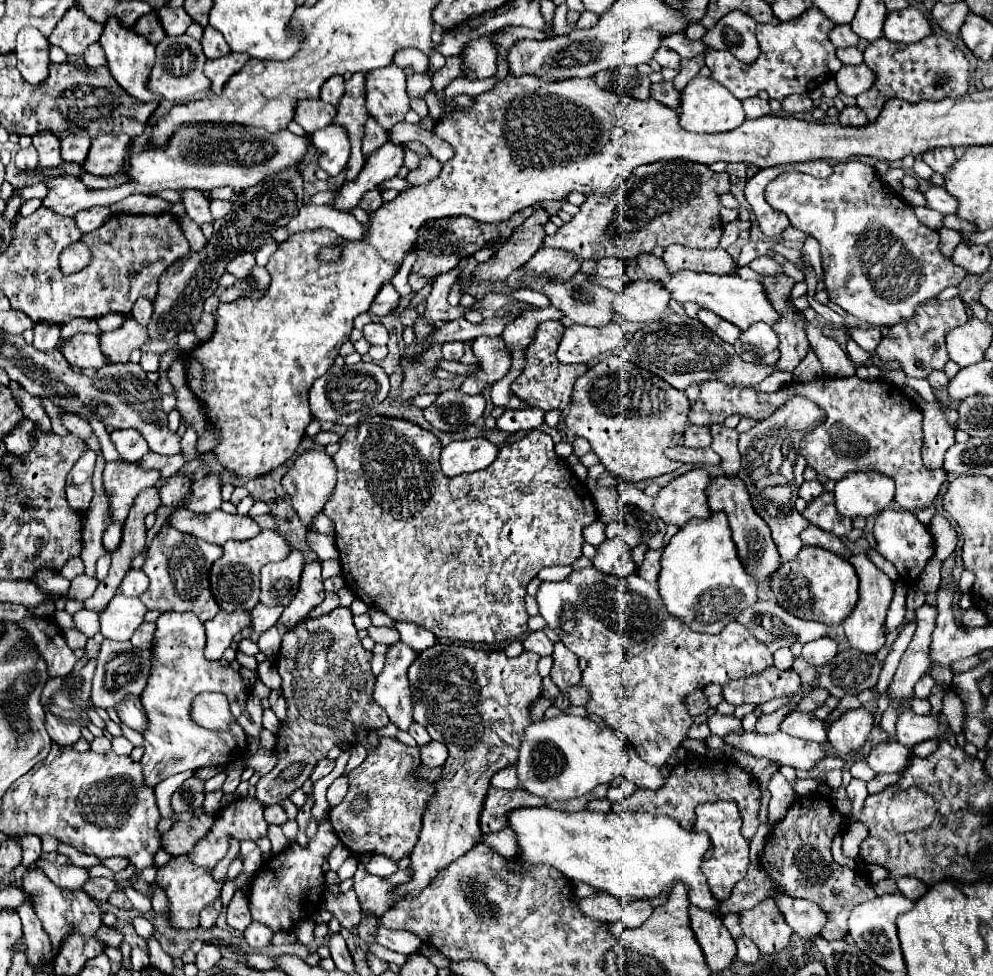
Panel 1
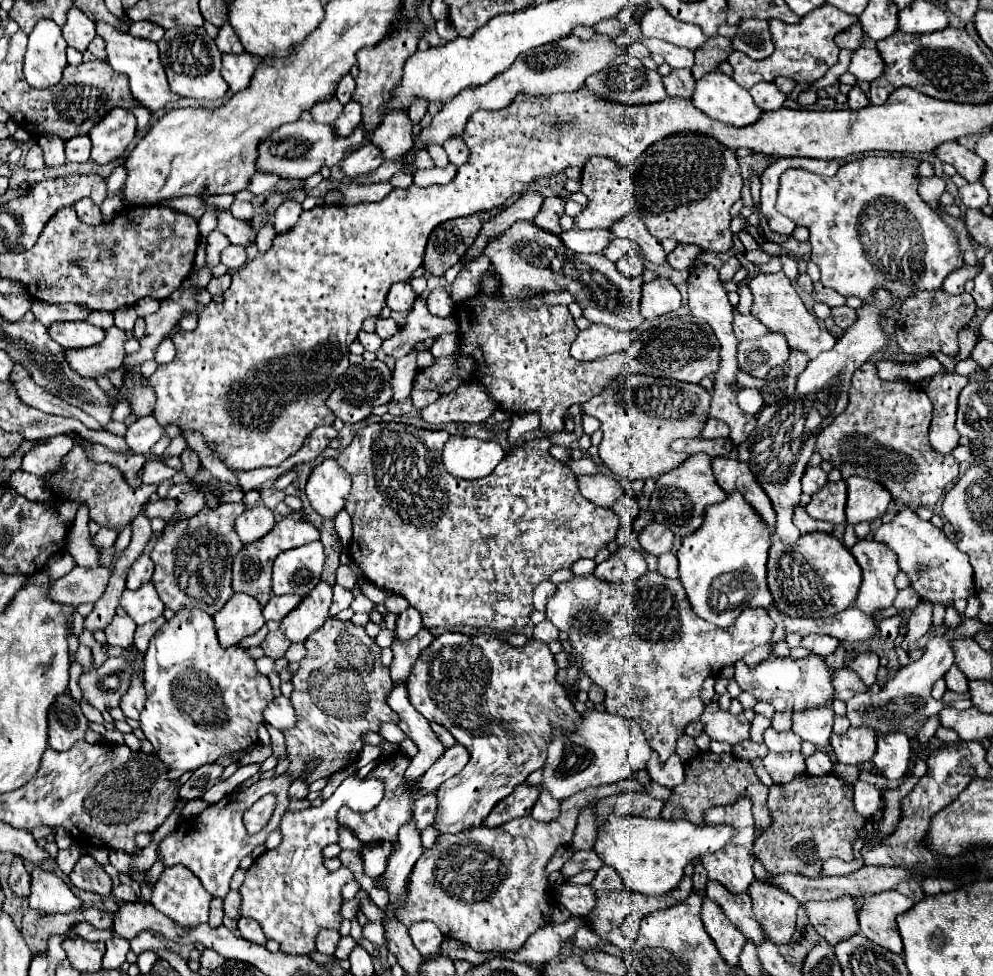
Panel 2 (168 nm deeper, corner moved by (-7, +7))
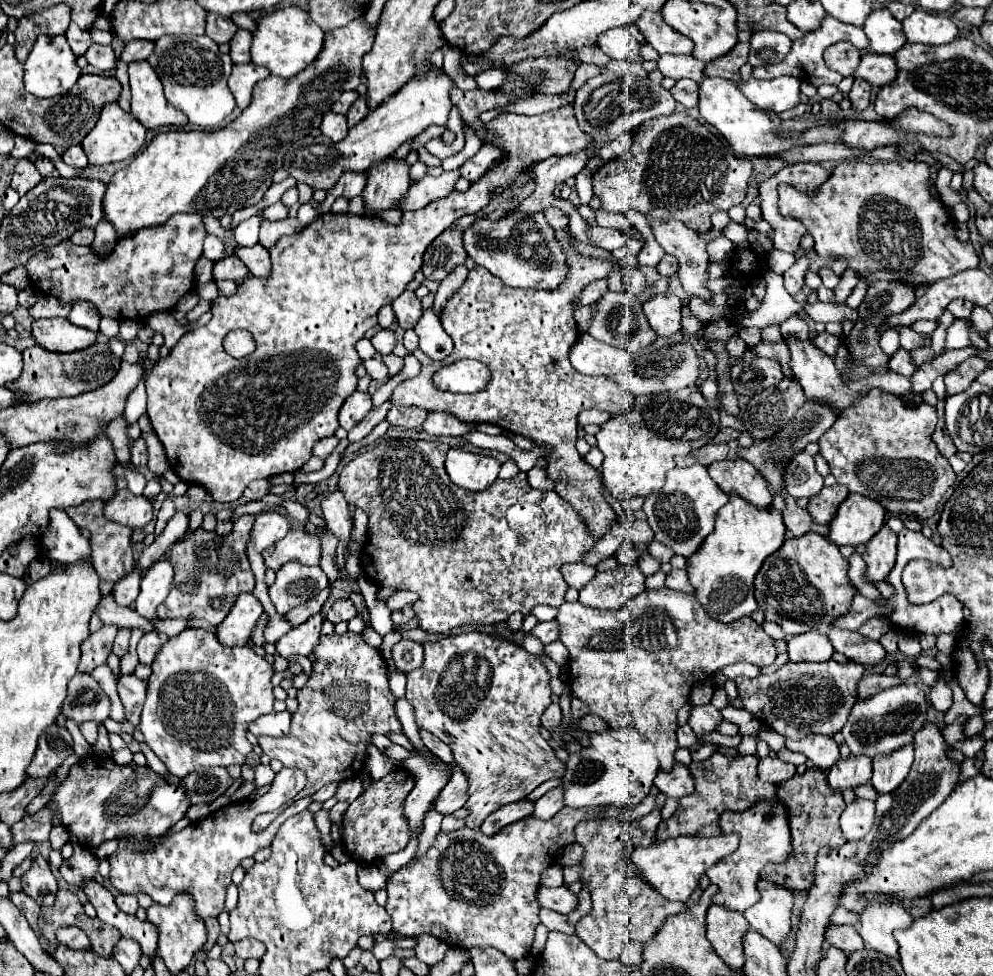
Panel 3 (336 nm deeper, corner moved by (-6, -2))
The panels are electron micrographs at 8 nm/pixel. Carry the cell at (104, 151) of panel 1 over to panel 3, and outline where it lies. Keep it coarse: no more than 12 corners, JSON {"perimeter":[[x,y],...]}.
{"perimeter":[[117,103],[81,147],[91,165],[127,161],[145,131]]}

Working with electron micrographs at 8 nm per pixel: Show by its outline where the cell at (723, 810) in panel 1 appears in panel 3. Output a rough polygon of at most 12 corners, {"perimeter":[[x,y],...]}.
{"perimeter":[[761,801],[723,813],[739,847],[705,871],[713,903],[743,913],[765,863],[791,851],[787,811]]}

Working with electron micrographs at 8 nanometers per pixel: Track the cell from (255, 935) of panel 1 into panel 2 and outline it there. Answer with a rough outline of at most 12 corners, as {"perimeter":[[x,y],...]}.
{"perimeter":[[240,918],[238,930],[244,940],[266,944],[256,920]]}

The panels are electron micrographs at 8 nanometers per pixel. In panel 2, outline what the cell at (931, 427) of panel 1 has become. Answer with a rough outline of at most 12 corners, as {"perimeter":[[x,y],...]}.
{"perimeter":[[936,374],[930,444],[950,454],[960,440],[956,404],[968,376]]}

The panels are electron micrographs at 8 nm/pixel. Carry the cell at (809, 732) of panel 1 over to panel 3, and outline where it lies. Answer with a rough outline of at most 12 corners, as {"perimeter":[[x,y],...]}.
{"perimeter":[[827,735],[787,739],[785,747],[807,755],[819,769],[841,757],[839,745]]}

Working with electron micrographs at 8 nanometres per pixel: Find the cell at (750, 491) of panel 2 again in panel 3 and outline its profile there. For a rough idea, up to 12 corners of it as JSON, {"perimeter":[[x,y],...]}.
{"perimeter":[[743,459],[713,463],[711,479],[763,509],[771,505],[767,483]]}

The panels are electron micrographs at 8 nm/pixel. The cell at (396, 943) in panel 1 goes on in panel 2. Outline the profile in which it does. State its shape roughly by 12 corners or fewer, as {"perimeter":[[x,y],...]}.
{"perimeter":[[432,922],[410,926],[410,938],[424,956],[434,954],[444,940]]}

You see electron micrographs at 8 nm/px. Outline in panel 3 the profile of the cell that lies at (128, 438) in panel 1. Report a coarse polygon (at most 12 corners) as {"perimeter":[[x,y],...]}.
{"perimeter":[[139,437],[131,445],[131,463],[147,465],[147,445]]}

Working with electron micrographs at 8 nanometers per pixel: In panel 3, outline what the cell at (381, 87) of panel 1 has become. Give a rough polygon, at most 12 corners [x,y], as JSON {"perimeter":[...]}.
{"perimeter":[[387,157],[367,169],[367,213],[397,209],[409,163]]}

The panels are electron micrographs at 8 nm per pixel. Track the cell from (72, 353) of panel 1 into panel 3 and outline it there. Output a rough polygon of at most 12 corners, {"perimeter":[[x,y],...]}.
{"perimeter":[[37,319],[35,341],[57,353],[95,343],[97,333],[67,319]]}

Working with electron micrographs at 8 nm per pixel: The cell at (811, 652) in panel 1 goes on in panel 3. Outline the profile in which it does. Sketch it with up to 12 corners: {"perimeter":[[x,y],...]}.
{"perimeter":[[801,633],[787,641],[789,661],[823,663],[833,645],[823,633]]}

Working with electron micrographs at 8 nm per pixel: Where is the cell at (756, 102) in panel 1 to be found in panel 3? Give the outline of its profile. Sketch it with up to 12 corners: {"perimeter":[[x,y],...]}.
{"perimeter":[[795,77],[749,79],[739,89],[759,109],[781,113],[801,101]]}

